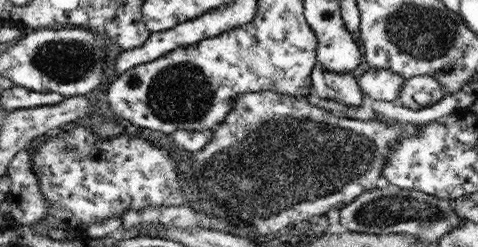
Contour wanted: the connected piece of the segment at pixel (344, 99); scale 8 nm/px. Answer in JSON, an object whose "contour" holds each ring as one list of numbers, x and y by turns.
{"contour":[[315,66,312,71,312,87,313,94,319,98,341,100,341,104,345,104,347,108,361,106,363,94,353,71,337,74]]}

